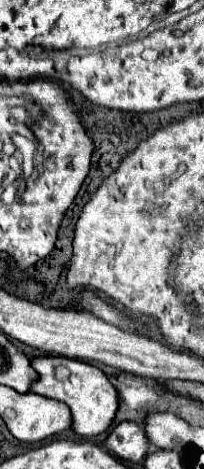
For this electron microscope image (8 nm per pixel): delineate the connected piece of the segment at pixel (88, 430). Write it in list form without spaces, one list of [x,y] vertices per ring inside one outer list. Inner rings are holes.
[[[41,355],[31,359],[31,367],[37,371],[37,379],[31,383],[31,391],[49,399],[57,399],[65,403],[71,411],[71,429],[83,437],[99,435],[109,429],[115,411],[117,411],[117,391],[109,383],[109,379],[103,375],[101,369],[83,363],[79,359],[67,359],[67,357],[53,357],[53,355]],[[55,365],[65,365],[71,375],[67,381],[57,381],[53,375]]]

